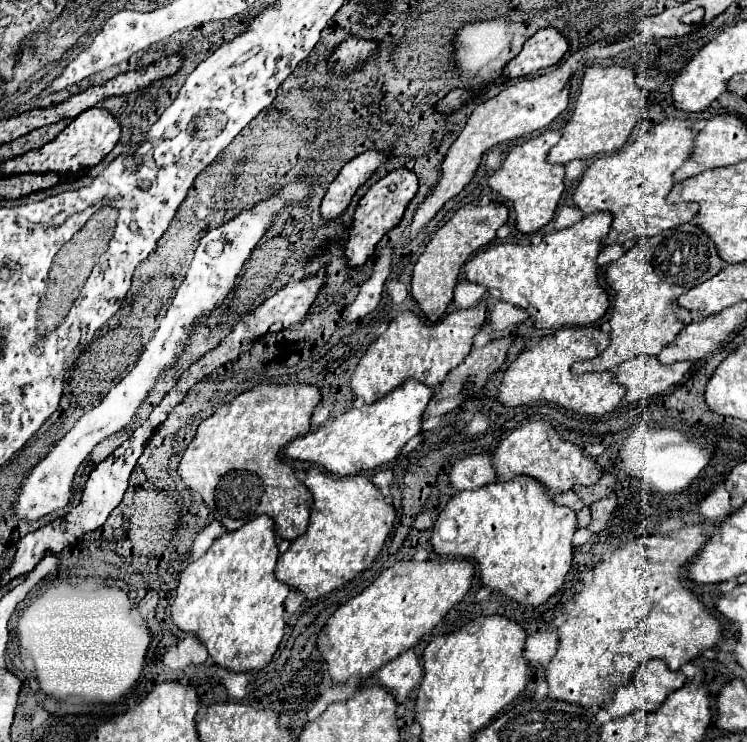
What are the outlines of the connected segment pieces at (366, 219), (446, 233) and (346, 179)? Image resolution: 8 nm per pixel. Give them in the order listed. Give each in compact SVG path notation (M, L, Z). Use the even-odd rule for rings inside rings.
M407 168L391 170L387 176L383 176L379 182L375 182L369 188L369 192L359 200L359 206L353 214L353 224L349 230L349 240L345 244L349 266L363 264L373 254L377 242L401 222L407 204L417 194L417 188L419 188L419 178Z
M489 202L485 206L479 204L467 204L459 208L453 218L437 230L437 234L431 238L431 242L425 246L425 252L419 256L413 278L411 278L411 294L419 302L421 310L431 322L437 322L443 318L447 306L453 300L453 290L459 280L459 270L469 260L473 252L477 252L481 246L489 244L497 236L497 228L503 226L509 218L509 210L501 202Z
M365 150L363 154L349 160L337 174L337 178L329 184L323 202L321 202L321 218L323 222L333 222L343 216L355 196L355 192L373 176L373 172L389 160L389 152L383 150Z

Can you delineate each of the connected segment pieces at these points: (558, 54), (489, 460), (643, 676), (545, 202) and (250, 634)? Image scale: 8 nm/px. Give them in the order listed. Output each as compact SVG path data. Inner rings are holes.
M553 26L541 28L535 36L531 36L525 42L523 50L505 64L503 76L513 80L555 66L561 62L567 50L569 50L569 40L563 32L559 32Z
M493 452L471 454L453 464L449 472L449 482L455 490L479 488L497 480L497 470L493 466Z
M651 658L647 662L643 662L639 666L639 670L633 674L633 678L627 682L627 684L621 684L621 686L615 686L615 692L611 696L611 702L605 706L607 714L617 720L617 718L625 718L637 710L643 710L643 712L655 712L663 700L667 698L667 694L671 694L673 690L681 688L685 684L685 676L683 672L673 672L667 668L667 664L661 660L661 658Z
M549 130L537 138L531 138L515 146L503 160L501 168L495 170L493 176L489 178L489 186L513 206L519 232L531 234L543 228L545 224L549 224L553 220L561 194L565 192L565 166L551 164L547 160L549 150L559 142L559 138L561 138L561 132Z
M257 516L243 528L235 532L225 532L221 538L213 542L205 556L191 562L179 576L177 596L171 606L173 624L183 630L195 634L209 650L209 656L219 664L235 672L245 670L261 670L271 656L277 652L277 646L283 638L285 630L285 598L291 592L291 586L279 582L275 578L275 564L279 558L277 550L277 532L275 522L269 516Z

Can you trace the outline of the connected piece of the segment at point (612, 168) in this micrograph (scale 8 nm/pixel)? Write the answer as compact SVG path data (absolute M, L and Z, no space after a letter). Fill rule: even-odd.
M671 116L641 134L635 142L623 146L619 152L597 158L587 168L573 194L573 200L583 210L583 214L591 214L597 210L607 210L613 214L613 226L609 236L603 238L603 246L655 236L667 228L675 228L695 218L695 214L699 212L699 204L667 202L667 194L673 188L673 174L691 156L695 146L697 132L691 130L691 126L691 118Z

